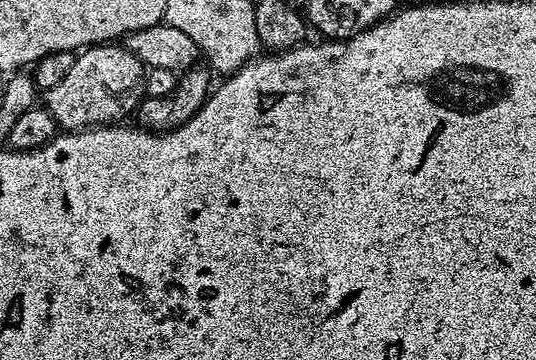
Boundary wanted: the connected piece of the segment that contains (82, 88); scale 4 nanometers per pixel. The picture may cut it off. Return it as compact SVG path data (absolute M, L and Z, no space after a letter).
M107 43L104 45L91 45L79 52L74 58L68 75L64 75L63 81L56 83L56 87L45 90L44 108L54 116L54 122L66 131L89 129L95 125L113 125L126 119L138 108L139 98L126 97L143 88L144 66L140 58L132 51L126 49L122 43Z

